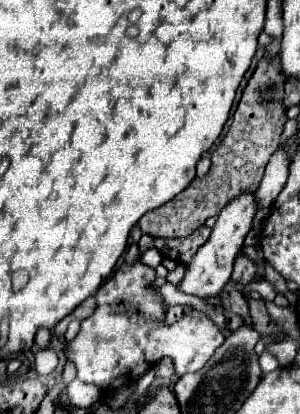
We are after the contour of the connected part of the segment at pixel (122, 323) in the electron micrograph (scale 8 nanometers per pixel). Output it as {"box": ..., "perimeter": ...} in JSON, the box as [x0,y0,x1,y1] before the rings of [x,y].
{"box":[68,259,224,395],"perimeter":[[[140,259],[136,263],[122,263],[118,271],[98,289],[96,293],[96,311],[82,321],[82,327],[76,335],[76,339],[68,345],[68,355],[76,363],[78,369],[78,379],[84,383],[98,385],[104,393],[112,395],[116,389],[122,385],[132,385],[130,381],[136,381],[142,377],[146,371],[150,371],[162,357],[172,357],[174,367],[178,375],[184,373],[194,373],[204,367],[204,363],[214,355],[214,351],[224,343],[222,333],[214,325],[208,315],[200,311],[192,311],[190,315],[184,315],[178,323],[166,325],[166,303],[154,287],[156,281],[156,271],[150,265],[144,265]]]}

